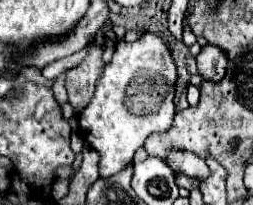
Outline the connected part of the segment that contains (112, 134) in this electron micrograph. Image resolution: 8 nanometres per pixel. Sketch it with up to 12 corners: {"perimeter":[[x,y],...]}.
{"perimeter":[[158,35],[116,43],[78,115],[102,179],[172,127],[178,71]]}

